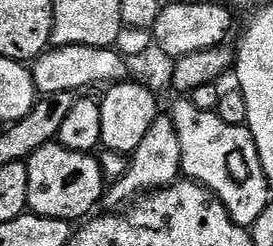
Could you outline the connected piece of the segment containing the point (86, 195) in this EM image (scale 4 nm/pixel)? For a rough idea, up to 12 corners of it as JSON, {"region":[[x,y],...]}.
{"region":[[59,141],[35,151],[28,211],[69,221],[97,210],[95,154]]}

